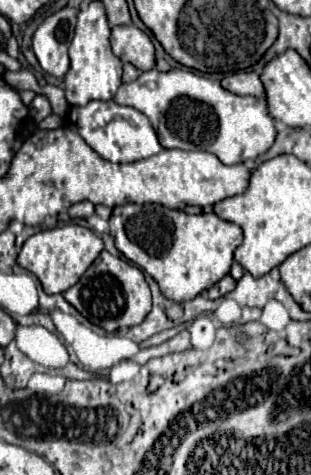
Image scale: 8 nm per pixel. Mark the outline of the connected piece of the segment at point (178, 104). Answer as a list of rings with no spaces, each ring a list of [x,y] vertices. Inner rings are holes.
[[[152,68],[140,74],[134,82],[122,84],[114,102],[146,114],[162,148],[206,150],[216,154],[222,164],[254,160],[264,154],[276,138],[274,120],[268,116],[264,98],[232,94],[224,90],[218,80],[182,68],[170,68],[168,72]]]

